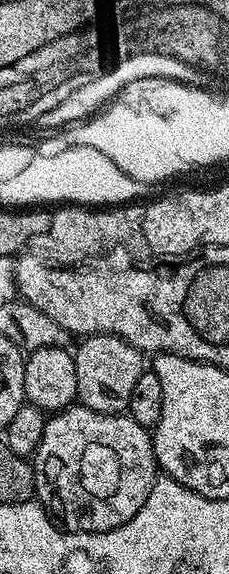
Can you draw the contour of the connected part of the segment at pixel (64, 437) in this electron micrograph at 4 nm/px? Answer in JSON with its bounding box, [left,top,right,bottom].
[33,404,160,534]

